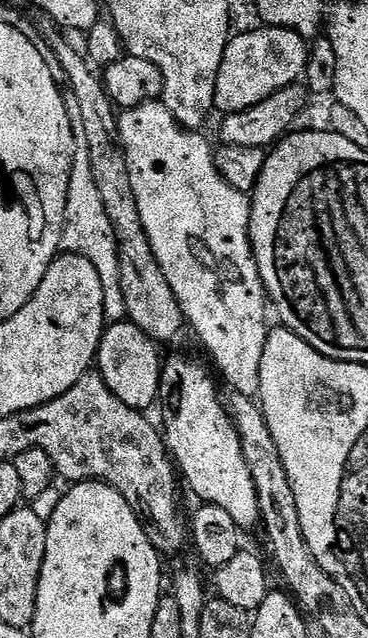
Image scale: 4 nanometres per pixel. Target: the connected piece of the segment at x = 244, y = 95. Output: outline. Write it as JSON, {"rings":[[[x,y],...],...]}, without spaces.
{"rings":[[[256,28],[248,33],[236,32],[223,52],[215,84],[215,109],[223,115],[253,108],[275,92],[294,86],[304,76],[309,45],[302,35],[291,29]]]}

